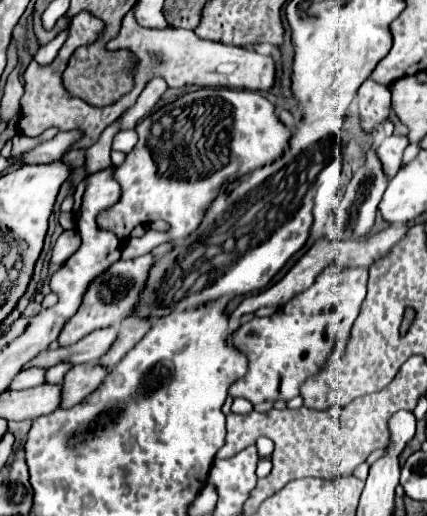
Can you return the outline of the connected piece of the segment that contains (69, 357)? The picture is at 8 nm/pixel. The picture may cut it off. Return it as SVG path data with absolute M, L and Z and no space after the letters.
M114 328L94 330L94 332L90 332L90 336L78 340L78 344L72 344L70 348L60 346L56 350L46 350L46 352L38 354L34 360L30 360L30 364L24 364L22 370L26 370L26 368L46 368L48 370L48 368L52 368L52 364L60 364L62 360L66 360L70 366L92 364L104 352L110 350L114 340L116 340Z

